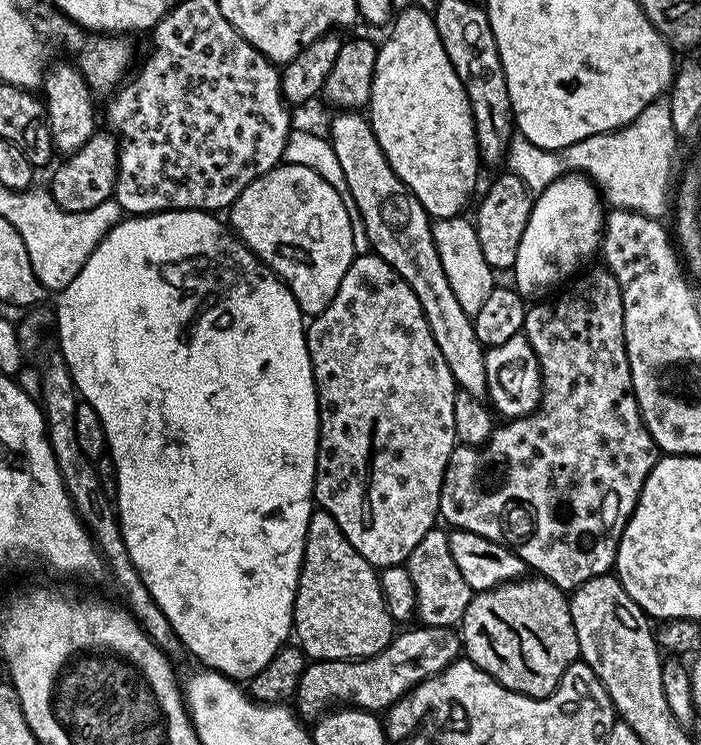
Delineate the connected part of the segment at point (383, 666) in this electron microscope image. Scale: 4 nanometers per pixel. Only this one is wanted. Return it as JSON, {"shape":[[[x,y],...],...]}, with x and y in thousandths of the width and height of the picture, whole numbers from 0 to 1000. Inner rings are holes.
{"shape":[[[592,842],[572,854],[571,850],[561,852],[551,872],[532,881],[518,881],[514,886],[444,887],[422,923],[421,954],[439,969],[455,966],[475,948],[501,948],[542,958],[575,937],[586,923],[658,885],[659,855],[649,842]]]}

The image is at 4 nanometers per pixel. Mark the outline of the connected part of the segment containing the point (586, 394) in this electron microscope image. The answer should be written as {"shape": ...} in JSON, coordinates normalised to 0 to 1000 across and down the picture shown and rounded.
{"shape":[[[854,358],[847,361],[846,365],[835,364],[826,373],[817,374],[809,385],[799,389],[806,389],[806,392],[795,391],[786,400],[772,401],[769,405],[760,407],[765,408],[760,413],[757,409],[749,417],[745,450],[756,459],[756,464],[767,481],[767,491],[770,493],[770,545],[755,558],[739,558],[726,562],[719,566],[715,574],[713,570],[703,573],[702,584],[690,596],[680,600],[652,599],[642,609],[642,620],[633,632],[633,646],[628,659],[626,691],[631,698],[635,698],[635,701],[632,699],[635,705],[645,703],[639,706],[659,714],[688,717],[688,722],[699,722],[705,728],[722,733],[733,744],[739,744],[739,749],[745,749],[748,758],[757,764],[760,769],[775,773],[776,777],[790,781],[790,787],[806,792],[825,791],[842,776],[874,766],[879,756],[879,740],[884,732],[893,701],[900,695],[904,679],[913,667],[916,652],[939,616],[936,595],[930,584],[926,583],[919,562],[913,558],[910,540],[902,526],[899,489],[893,481],[893,464],[890,463],[887,389],[882,384],[874,366],[869,365],[866,358]]]}

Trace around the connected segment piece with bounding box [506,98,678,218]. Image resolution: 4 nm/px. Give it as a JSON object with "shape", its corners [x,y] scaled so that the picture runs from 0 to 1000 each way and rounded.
{"shape":[[[943,132],[927,137],[927,142],[922,142],[916,153],[910,153],[910,158],[904,158],[904,164],[899,164],[892,172],[860,177],[854,185],[849,183],[830,185],[830,191],[819,191],[796,201],[769,199],[748,183],[732,181],[730,189],[725,192],[722,226],[739,239],[745,239],[748,248],[760,260],[779,255],[779,250],[785,250],[785,244],[796,239],[812,234],[832,234],[850,248],[850,255],[863,275],[874,281],[892,279],[917,290],[947,293],[953,285],[953,246],[959,247],[961,242],[959,213],[964,209],[964,188],[967,188],[967,179],[961,174],[961,158],[956,158],[956,142],[951,133]]]}

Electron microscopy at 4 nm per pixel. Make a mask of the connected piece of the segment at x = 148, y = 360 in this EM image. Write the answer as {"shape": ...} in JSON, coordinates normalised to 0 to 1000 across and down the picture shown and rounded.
{"shape":[[[252,279],[243,285],[217,285],[211,290],[184,289],[181,293],[173,294],[170,301],[161,303],[150,314],[148,322],[140,325],[134,341],[128,341],[128,346],[123,346],[123,352],[117,357],[117,362],[111,362],[106,379],[100,379],[100,384],[94,384],[78,399],[80,451],[86,455],[83,471],[100,497],[110,528],[117,533],[118,541],[134,545],[134,550],[148,573],[148,581],[154,589],[153,605],[165,627],[165,659],[163,662],[165,691],[171,695],[171,710],[174,711],[174,722],[180,728],[180,738],[185,738],[185,749],[191,753],[191,760],[197,765],[203,781],[208,781],[208,792],[214,792],[214,797],[220,803],[220,808],[225,808],[231,824],[237,824],[237,830],[243,830],[243,840],[248,840],[248,846],[264,871],[270,877],[275,875],[291,890],[287,893],[292,898],[315,902],[318,907],[327,907],[338,915],[352,915],[381,894],[381,890],[397,878],[399,870],[412,863],[419,848],[417,815],[422,807],[422,788],[428,774],[428,761],[434,753],[437,711],[448,686],[451,600],[456,587],[456,552],[451,538],[451,514],[448,513],[445,487],[439,474],[435,420],[429,419],[419,395],[414,395],[409,384],[340,321],[337,313],[321,297],[318,301],[312,295],[314,293],[312,289],[300,285],[280,285],[275,279],[271,282]]]}

